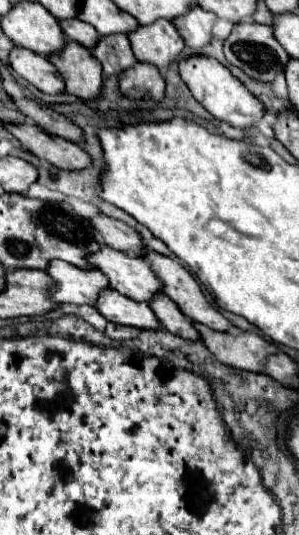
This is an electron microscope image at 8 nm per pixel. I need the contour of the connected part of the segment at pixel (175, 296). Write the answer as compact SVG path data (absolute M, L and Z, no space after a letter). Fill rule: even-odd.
M145 251L143 259L151 265L161 281L161 293L177 303L177 307L193 321L199 321L217 331L235 331L235 327L205 299L199 283L177 261L155 251Z

